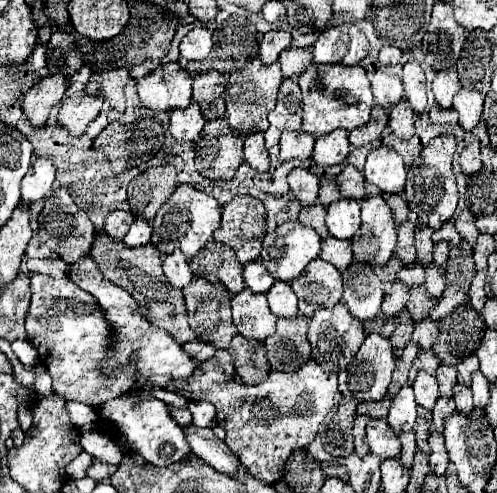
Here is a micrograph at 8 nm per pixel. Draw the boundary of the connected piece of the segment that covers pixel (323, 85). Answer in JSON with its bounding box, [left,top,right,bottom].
[299,66,373,136]

